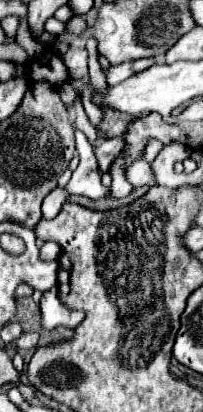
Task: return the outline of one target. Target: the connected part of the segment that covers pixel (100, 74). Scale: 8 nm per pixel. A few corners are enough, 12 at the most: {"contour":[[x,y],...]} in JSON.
{"contour":[[97,40],[86,41],[89,82],[105,91],[106,77],[98,61]]}

